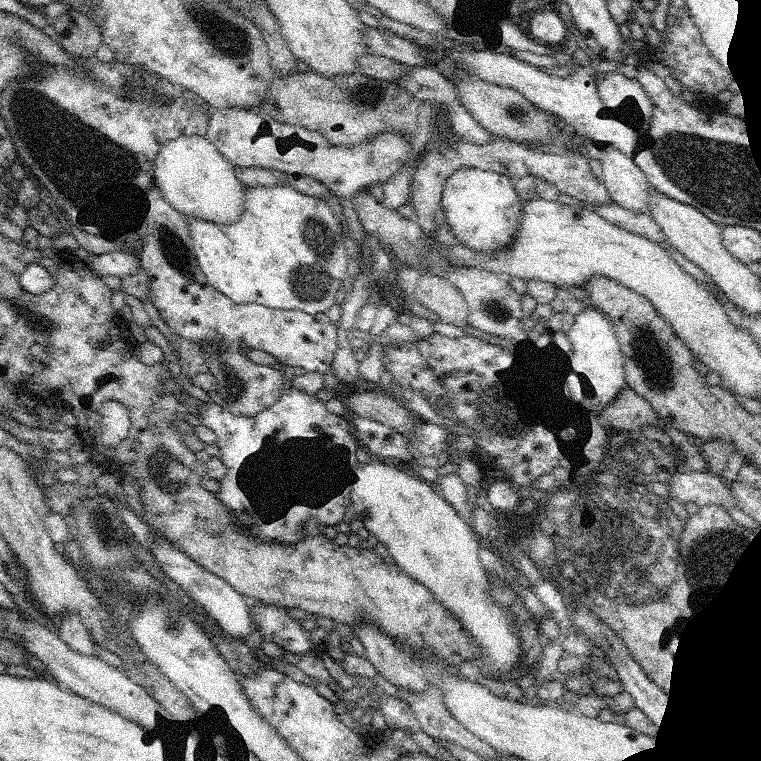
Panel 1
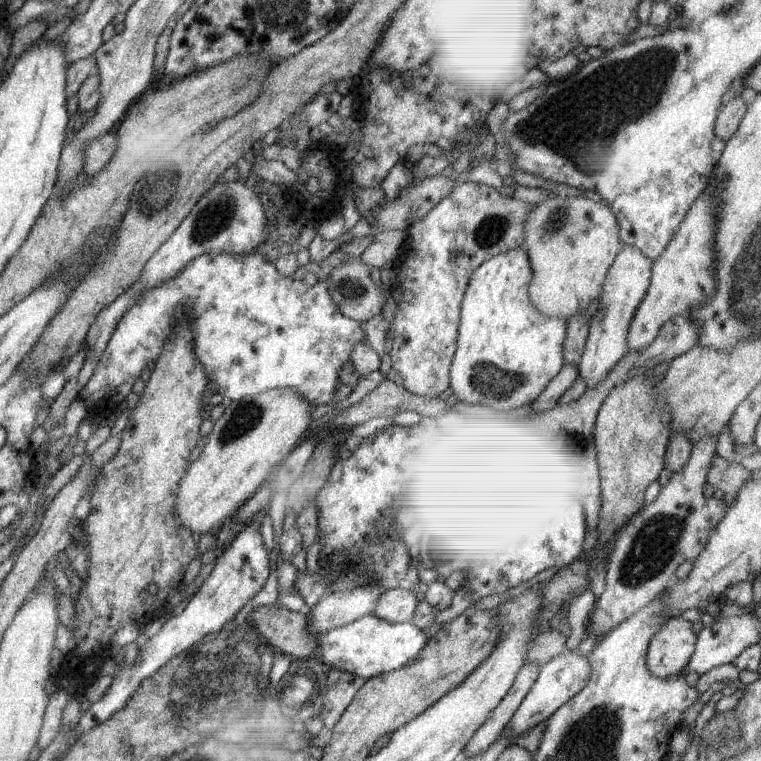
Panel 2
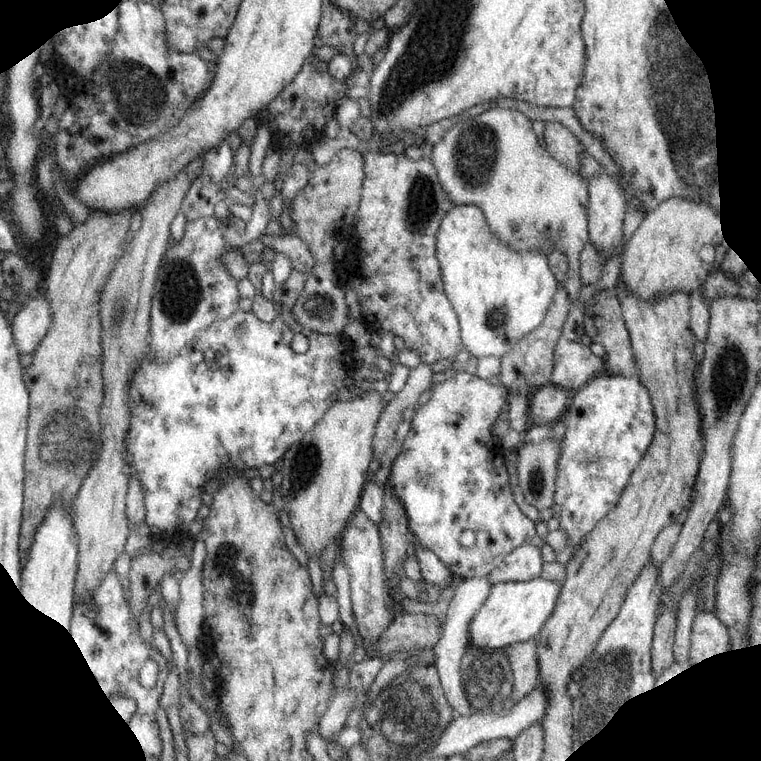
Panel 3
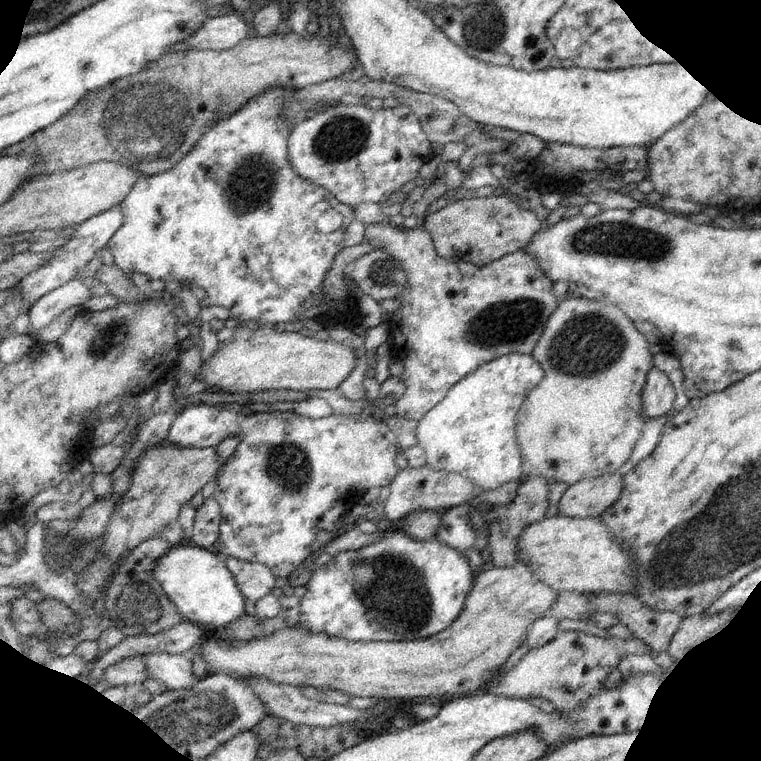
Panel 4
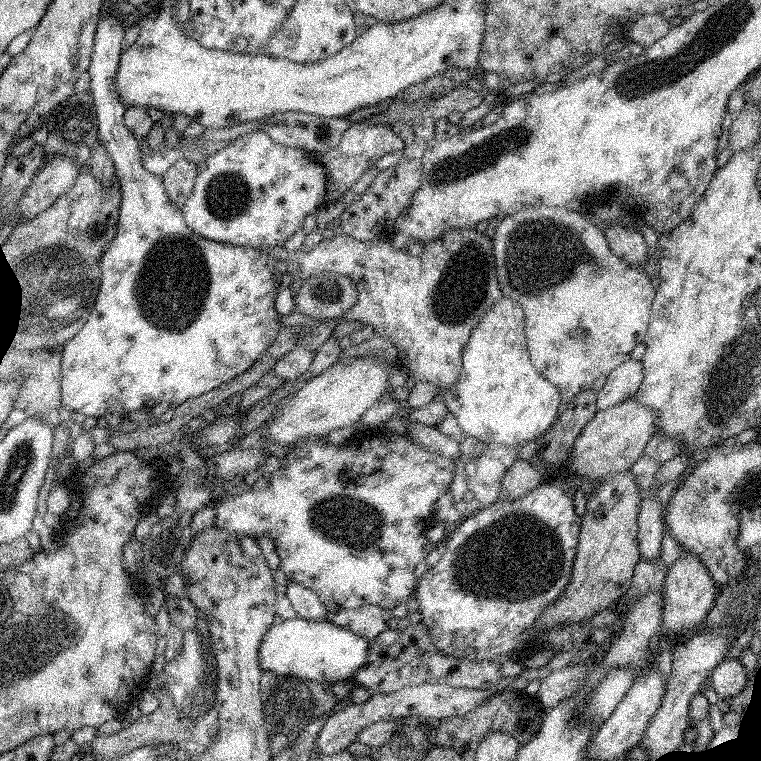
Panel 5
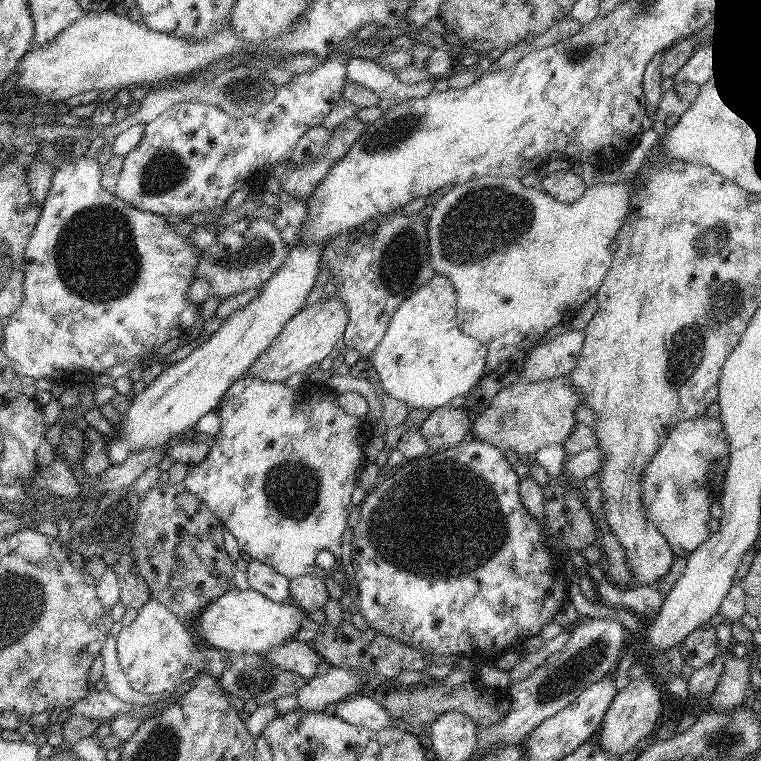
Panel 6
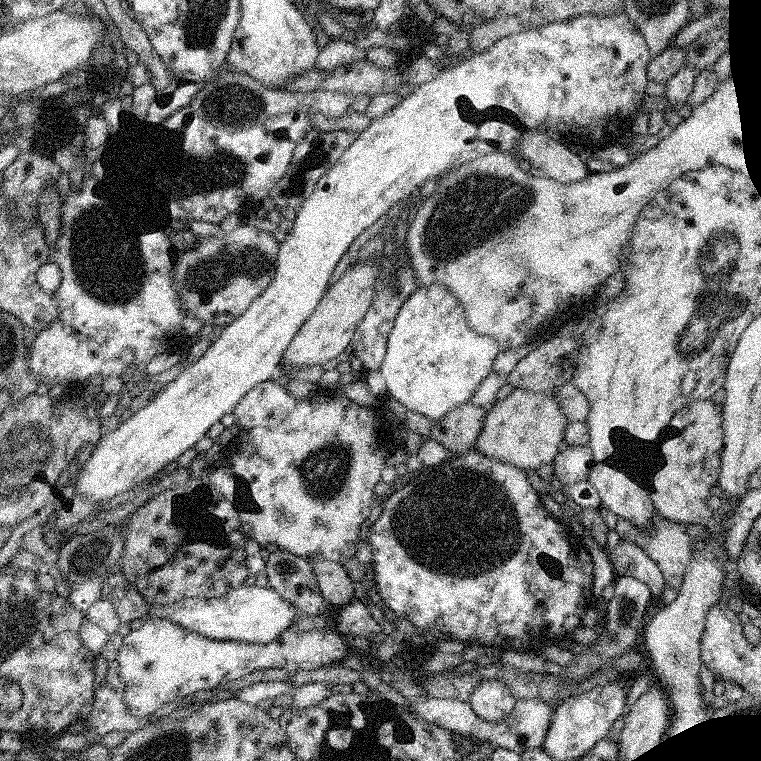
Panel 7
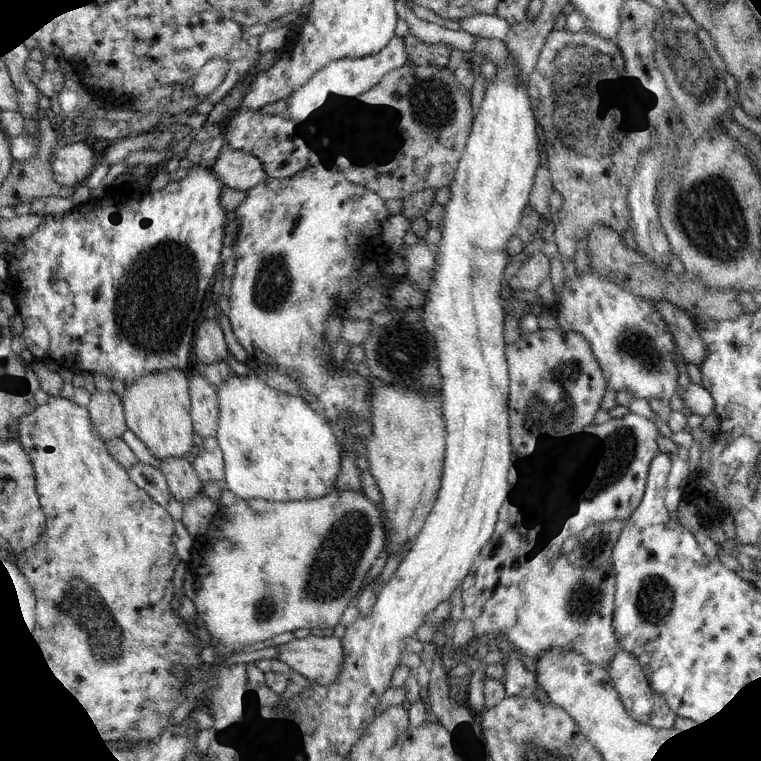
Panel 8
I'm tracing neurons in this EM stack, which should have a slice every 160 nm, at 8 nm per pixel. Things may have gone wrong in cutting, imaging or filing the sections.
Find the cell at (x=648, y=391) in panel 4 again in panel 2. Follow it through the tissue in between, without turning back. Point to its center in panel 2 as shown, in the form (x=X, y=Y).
(x=627, y=282)

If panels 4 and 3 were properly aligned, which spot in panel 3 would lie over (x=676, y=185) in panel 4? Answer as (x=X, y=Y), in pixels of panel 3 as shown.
(x=376, y=12)

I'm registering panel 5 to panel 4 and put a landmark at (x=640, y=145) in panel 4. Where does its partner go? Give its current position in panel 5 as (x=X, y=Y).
(x=474, y=53)

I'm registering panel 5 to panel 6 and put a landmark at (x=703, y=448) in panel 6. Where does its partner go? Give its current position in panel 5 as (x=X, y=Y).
(x=756, y=466)

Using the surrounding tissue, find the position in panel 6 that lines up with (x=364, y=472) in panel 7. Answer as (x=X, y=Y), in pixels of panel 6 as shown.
(x=345, y=481)

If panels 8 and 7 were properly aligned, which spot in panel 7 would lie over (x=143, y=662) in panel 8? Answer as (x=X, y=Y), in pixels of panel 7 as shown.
(x=700, y=228)

